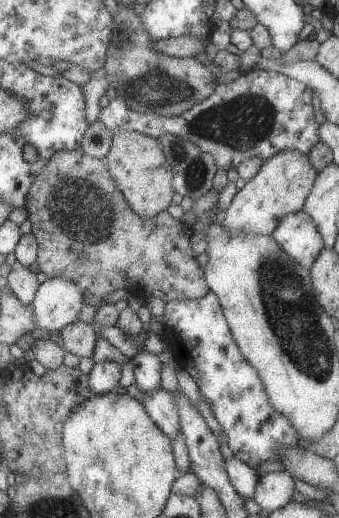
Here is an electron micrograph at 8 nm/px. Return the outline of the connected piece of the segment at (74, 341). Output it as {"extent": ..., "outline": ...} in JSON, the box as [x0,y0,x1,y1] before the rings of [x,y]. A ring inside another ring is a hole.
{"extent":[59,320,97,357],"outline":[[[81,320],[65,325],[59,331],[65,352],[81,357],[92,357],[97,331],[93,325]]]}

